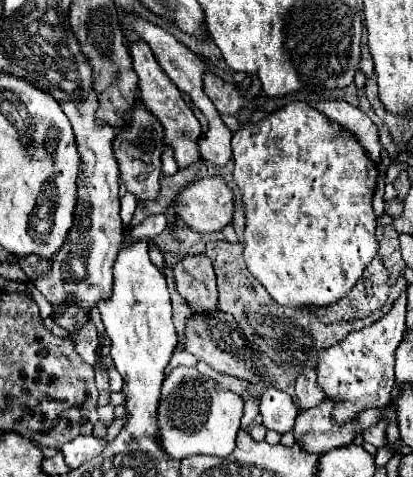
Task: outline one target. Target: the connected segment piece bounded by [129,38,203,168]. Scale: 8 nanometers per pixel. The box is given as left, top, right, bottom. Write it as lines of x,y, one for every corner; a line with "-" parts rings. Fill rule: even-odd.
139,38
139,40
135,40
135,42
129,44
129,52
131,52
131,58
133,58
133,70
135,70
137,78
139,78
141,96
143,96
147,108
161,120
161,124
165,128
165,142
173,146
177,166
185,168
185,166
197,162
201,158
199,152
197,152
197,142
199,142
199,138
203,134
201,126
199,126
199,120
189,110
189,106
183,102
179,88
169,80
169,76
165,76
165,72
157,64
157,60
155,60
149,44
145,44

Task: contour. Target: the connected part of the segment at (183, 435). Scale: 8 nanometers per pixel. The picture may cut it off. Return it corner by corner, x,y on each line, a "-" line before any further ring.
177,366
165,378
157,408
159,444
163,452
175,460
185,460
197,454
229,456
235,448
235,438
243,416
243,398
221,388
213,378
201,376
195,366

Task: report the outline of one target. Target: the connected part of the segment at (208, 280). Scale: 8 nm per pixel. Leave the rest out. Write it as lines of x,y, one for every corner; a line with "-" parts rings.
205,254
185,256
173,270
179,294
191,304
193,312
217,308
217,288
213,264

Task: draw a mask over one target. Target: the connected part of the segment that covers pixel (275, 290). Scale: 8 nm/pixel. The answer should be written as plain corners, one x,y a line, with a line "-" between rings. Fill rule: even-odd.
289,102
283,110
269,114
265,120
237,130
233,134
231,144
233,144
233,160
235,160
233,178
243,194
243,208
245,208
245,222
247,222
243,256
245,256
245,264
249,272
265,286
265,290
273,296
273,300
277,300
277,304
283,304
283,306
295,306
295,308
297,306
325,306
325,304
333,304
341,300
341,296
345,296
353,288
353,284
361,278
363,270
367,268
367,264
373,260
373,256
379,250
379,242
375,238
377,216
373,212
373,194
375,194
377,176
379,176
377,164
367,156
365,148
359,144
353,132
321,116
319,112
313,112
313,108
307,106
305,102

